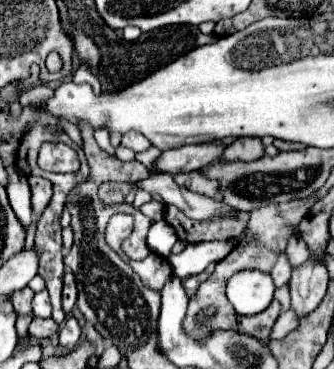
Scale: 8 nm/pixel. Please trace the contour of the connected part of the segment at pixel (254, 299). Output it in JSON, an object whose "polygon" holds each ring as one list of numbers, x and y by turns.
{"polygon":[[242,270,228,280,226,296,238,314,262,312,274,296,274,280,262,270]]}

